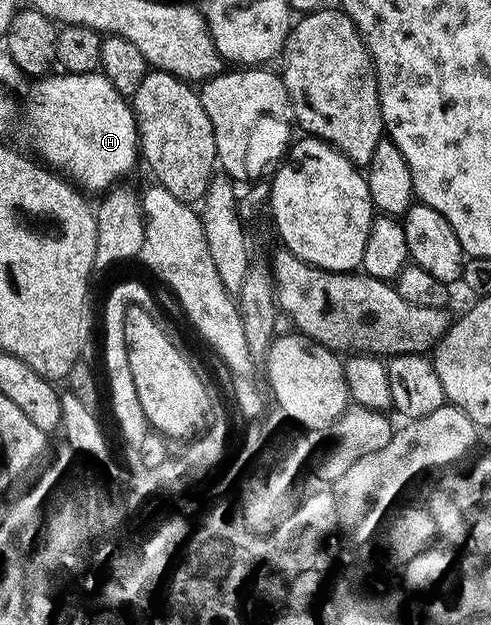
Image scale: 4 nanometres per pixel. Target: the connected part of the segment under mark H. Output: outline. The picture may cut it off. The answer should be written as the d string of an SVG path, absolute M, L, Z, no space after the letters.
M102 73L56 74L37 78L33 82L36 84L33 85L32 92L28 95L28 123L36 130L35 154L49 168L67 176L77 188L85 192L104 193L117 181L123 180L123 175L128 175L135 169L136 161L138 163L138 156L141 154L133 104L120 95L118 89L114 89L114 85L110 85L110 81Z

